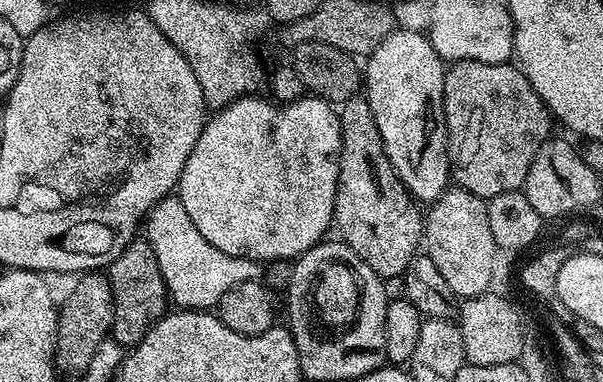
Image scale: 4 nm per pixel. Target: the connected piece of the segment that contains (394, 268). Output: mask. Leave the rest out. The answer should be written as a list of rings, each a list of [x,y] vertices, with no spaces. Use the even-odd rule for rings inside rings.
[[[364,97],[345,100],[340,107],[339,123],[342,126],[342,152],[333,222],[342,234],[339,235],[341,242],[347,243],[383,280],[405,276],[408,265],[419,254],[424,243],[423,212],[390,164],[380,129],[376,129],[376,117],[372,117],[370,102]]]

